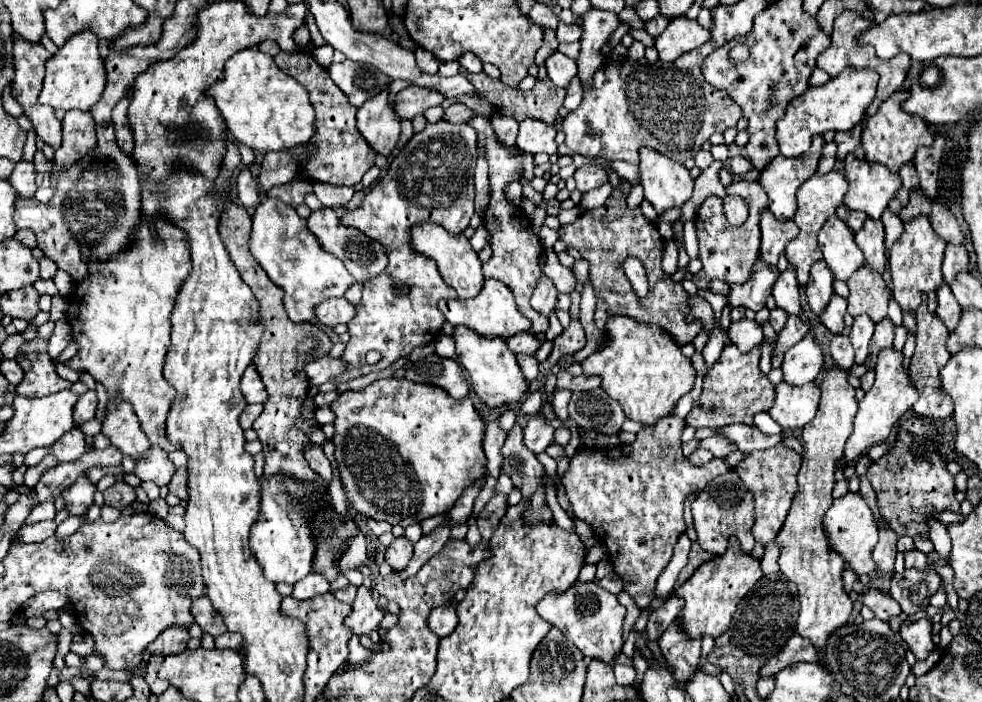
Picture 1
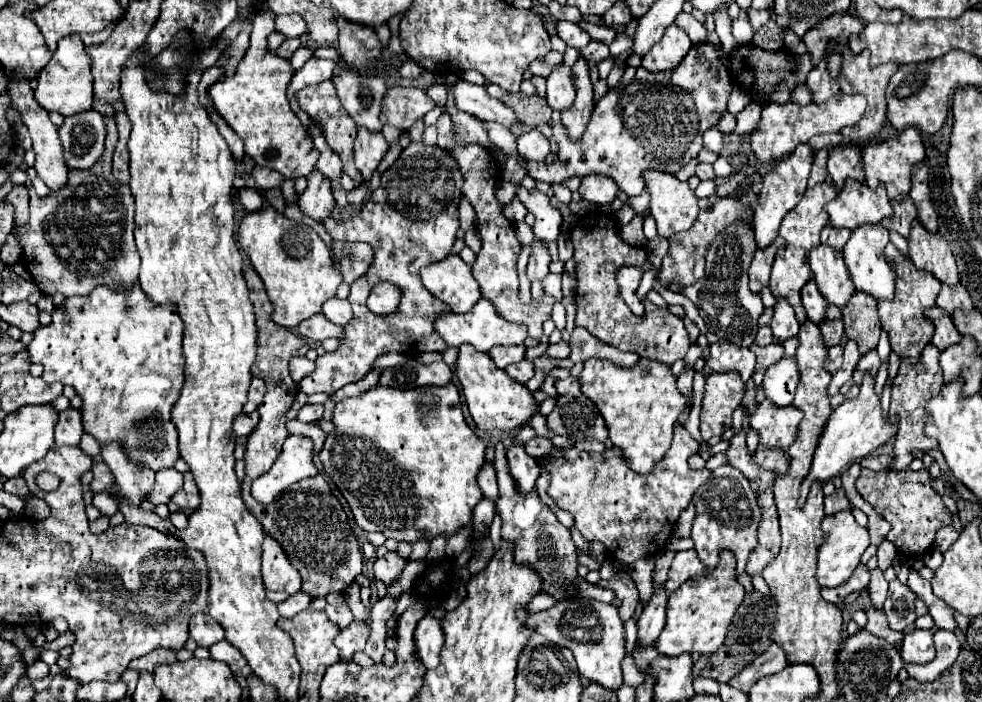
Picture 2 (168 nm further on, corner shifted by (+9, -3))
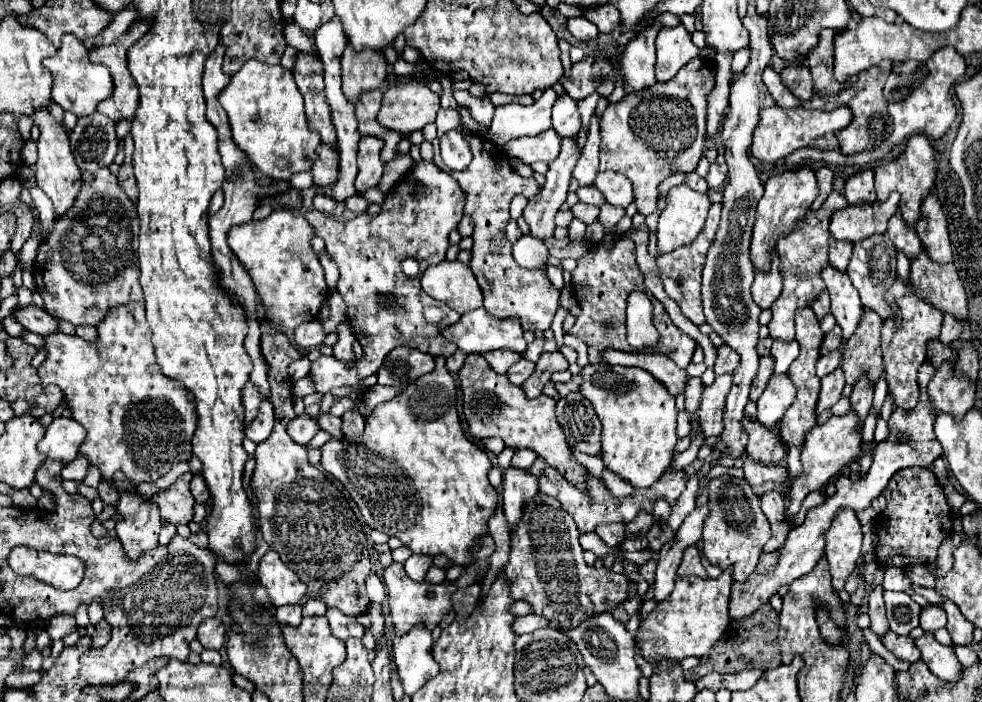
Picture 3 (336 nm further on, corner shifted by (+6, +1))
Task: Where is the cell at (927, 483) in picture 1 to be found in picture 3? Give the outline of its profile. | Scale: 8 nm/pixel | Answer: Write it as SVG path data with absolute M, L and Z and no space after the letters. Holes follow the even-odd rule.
M904 468L896 472L886 490L882 492L888 500L886 510L880 514L876 524L878 546L876 546L876 560L882 566L892 566L894 558L902 556L908 566L914 564L934 564L936 550L944 538L952 532L950 520L950 506L946 502L942 486L938 486L930 468Z

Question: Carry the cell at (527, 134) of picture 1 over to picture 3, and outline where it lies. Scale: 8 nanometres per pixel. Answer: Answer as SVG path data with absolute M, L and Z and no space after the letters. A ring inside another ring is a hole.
M552 128L548 132L542 132L540 136L520 136L516 140L510 140L504 150L508 156L512 158L520 158L526 164L534 164L534 162L552 162L558 152L560 152L560 136L556 136L556 132L552 132Z

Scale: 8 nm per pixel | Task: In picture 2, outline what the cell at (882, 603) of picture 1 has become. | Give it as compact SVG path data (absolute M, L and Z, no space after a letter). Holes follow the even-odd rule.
M869 606L865 612L867 612L867 618L869 618L869 622L867 622L865 628L869 632L873 632L875 636L887 640L889 644L895 644L895 642L901 642L903 640L903 634L901 632L889 628L889 622L887 622L887 616L885 616L883 610L877 610L877 608Z

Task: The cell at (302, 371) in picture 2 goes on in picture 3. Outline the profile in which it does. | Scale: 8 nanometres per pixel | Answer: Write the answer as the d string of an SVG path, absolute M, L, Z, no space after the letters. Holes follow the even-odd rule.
M302 356L300 360L296 360L296 362L290 364L290 378L292 380L304 378L308 372L310 372L310 360L306 356Z

